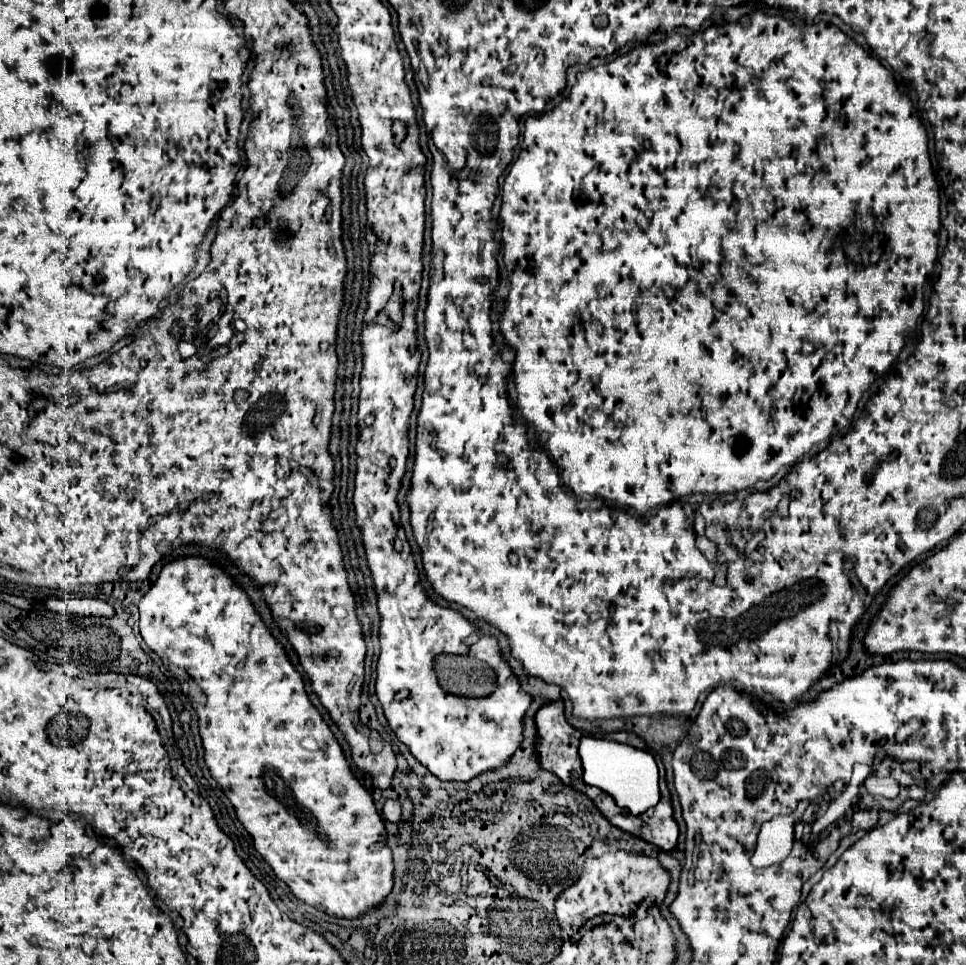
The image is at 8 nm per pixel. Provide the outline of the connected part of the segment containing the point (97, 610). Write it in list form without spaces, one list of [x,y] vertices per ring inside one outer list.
[[[92,599],[92,615],[98,615],[98,617],[112,617],[114,615],[114,609],[100,601],[100,599]]]

